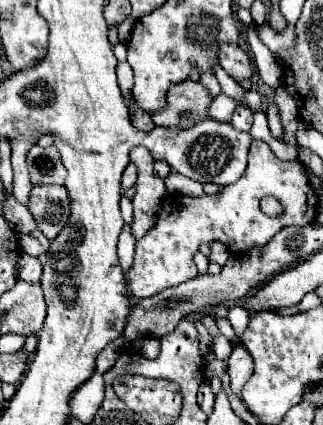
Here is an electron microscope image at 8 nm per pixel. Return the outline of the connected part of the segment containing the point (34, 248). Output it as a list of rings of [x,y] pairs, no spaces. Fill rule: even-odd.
[[[19,235],[19,243],[21,243],[21,249],[29,255],[33,255],[33,257],[43,255],[43,247],[33,235]]]

